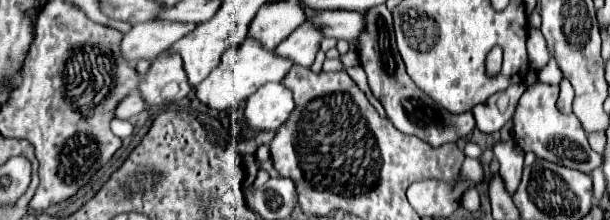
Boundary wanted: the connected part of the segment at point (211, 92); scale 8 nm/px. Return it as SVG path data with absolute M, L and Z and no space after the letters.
M248 37L242 45L228 49L222 55L222 63L206 77L206 81L202 81L196 87L196 97L212 107L212 109L230 109L234 105L238 105L240 101L248 99L252 93L256 93L262 85L270 83L270 81L282 81L286 77L286 73L290 71L290 61L286 61L286 57L278 57L278 53L262 49L262 45L258 45L258 41L254 41L254 37Z

